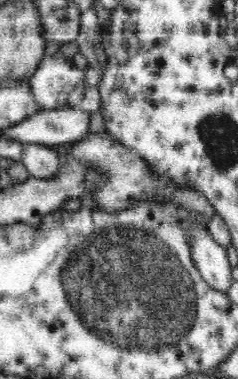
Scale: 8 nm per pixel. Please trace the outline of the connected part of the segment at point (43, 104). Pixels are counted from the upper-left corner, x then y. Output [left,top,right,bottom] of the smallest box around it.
[30,53,85,111]

